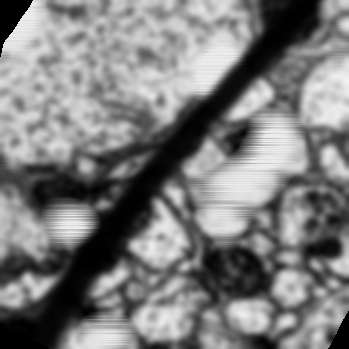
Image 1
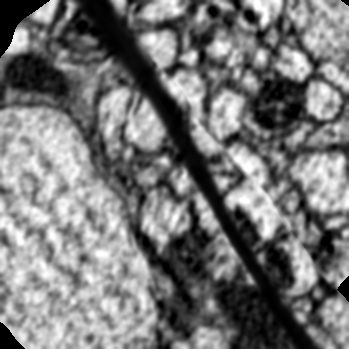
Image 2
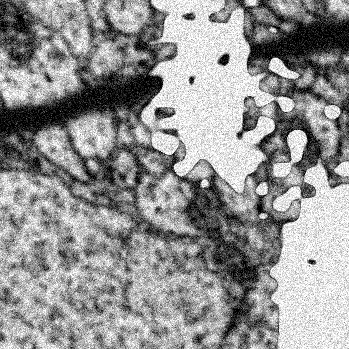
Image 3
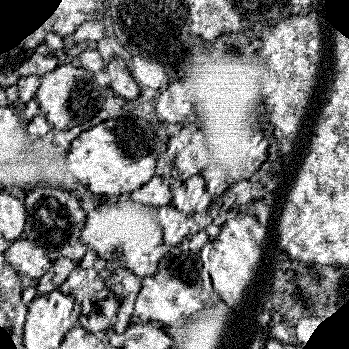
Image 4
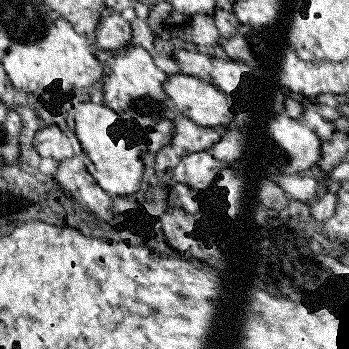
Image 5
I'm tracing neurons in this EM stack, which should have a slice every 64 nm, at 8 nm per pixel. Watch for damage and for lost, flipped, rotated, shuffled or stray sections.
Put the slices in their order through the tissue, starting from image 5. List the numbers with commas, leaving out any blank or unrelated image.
5, 4, 2, 3, 1

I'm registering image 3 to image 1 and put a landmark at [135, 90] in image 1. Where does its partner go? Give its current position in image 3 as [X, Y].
[103, 255]

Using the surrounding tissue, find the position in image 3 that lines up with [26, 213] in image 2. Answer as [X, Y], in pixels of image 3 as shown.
[51, 281]

